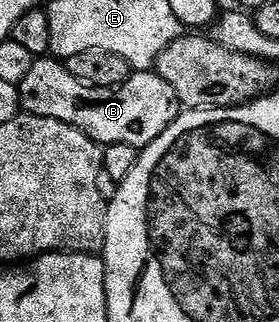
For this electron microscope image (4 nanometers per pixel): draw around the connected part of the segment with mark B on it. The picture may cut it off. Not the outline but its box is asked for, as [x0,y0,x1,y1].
[19,57,183,149]

